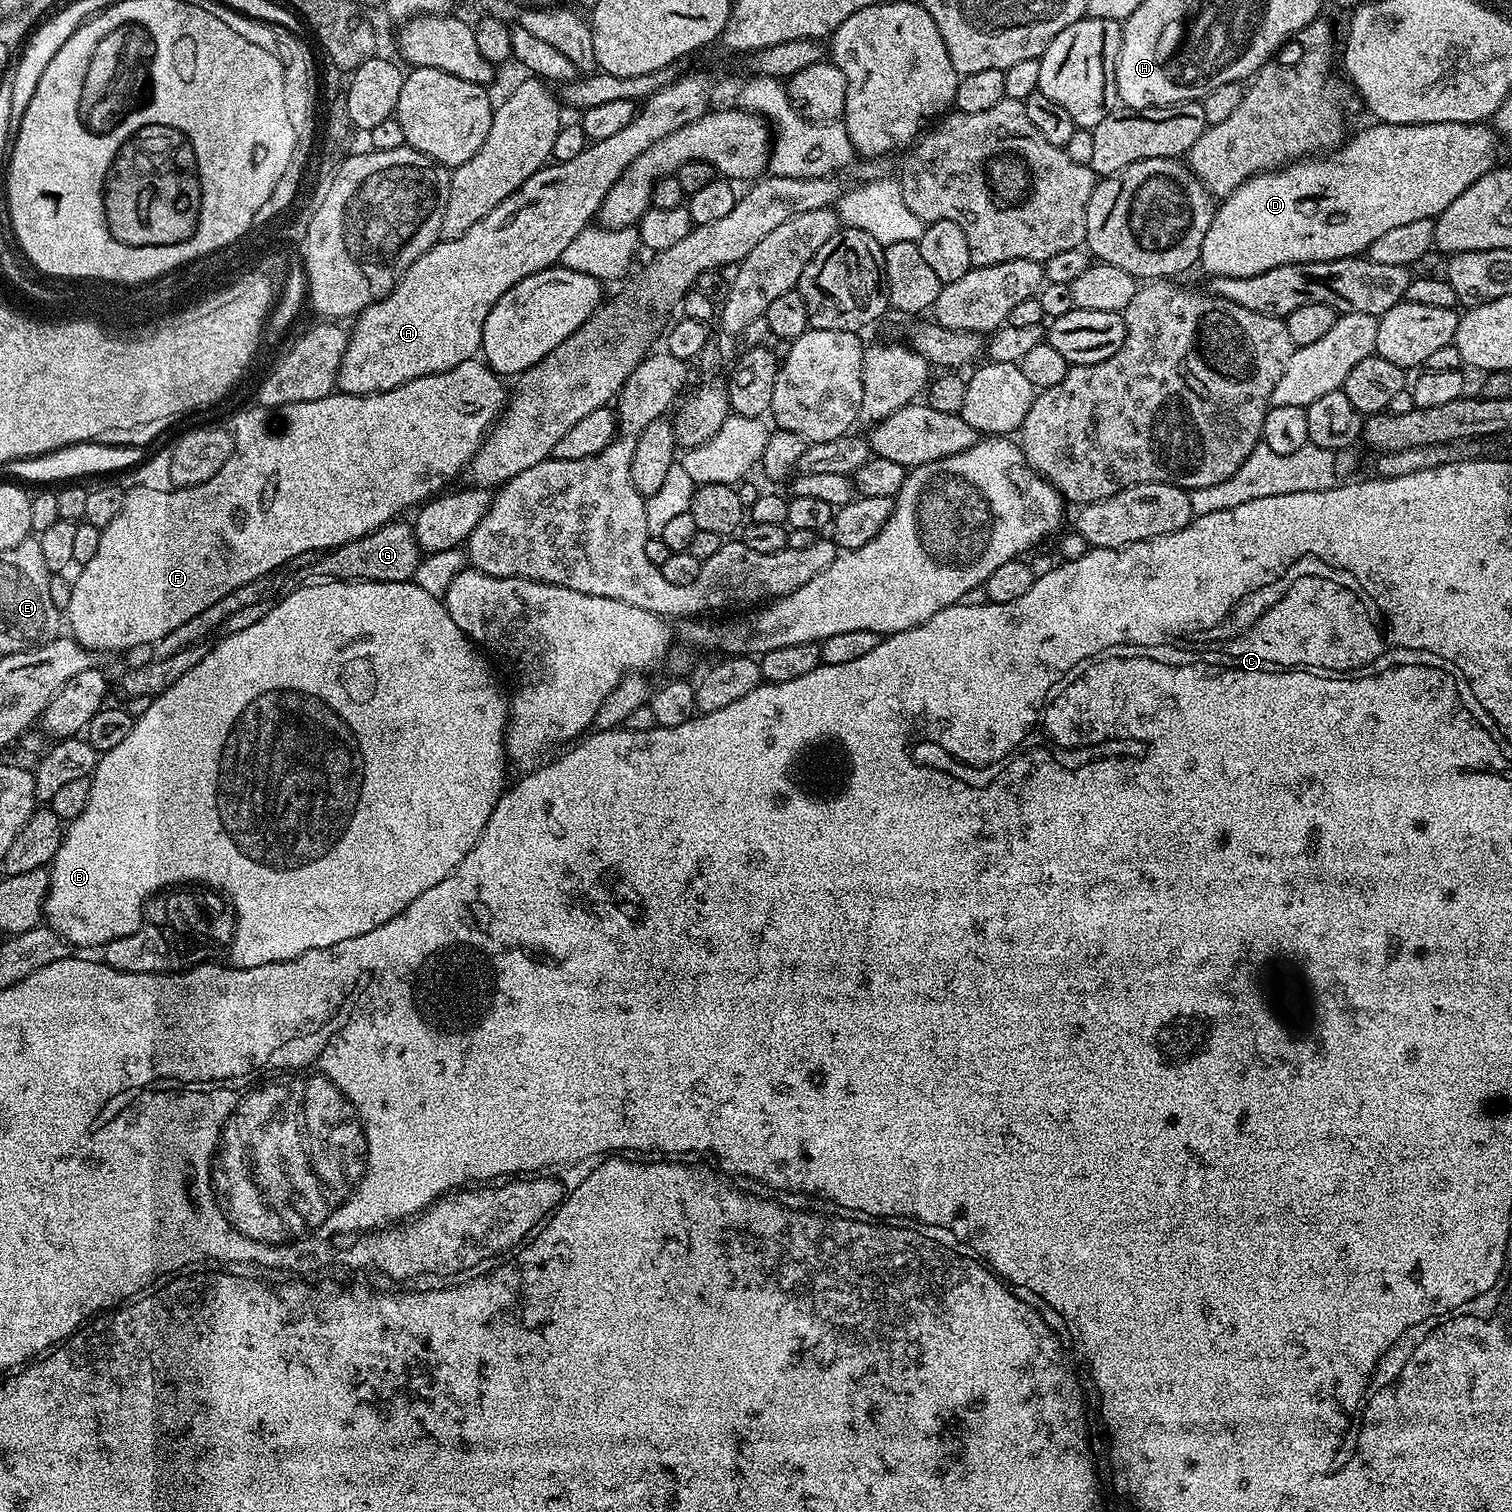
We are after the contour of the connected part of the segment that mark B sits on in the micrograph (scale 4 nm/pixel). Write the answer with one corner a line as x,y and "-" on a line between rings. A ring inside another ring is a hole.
325,579
323,582
309,582
302,588
293,588
287,594
281,595
269,607
266,618
262,622
254,622
247,630
228,632
225,640
217,642
213,648
209,647
204,653
202,662
194,666
194,670
186,670
170,690
166,690
160,696
155,697
149,703
148,708
141,716
132,721
130,734
126,739
114,746
114,750
103,753
96,761
96,768
91,774
92,785
88,801
84,808
67,825
64,840
58,846
58,854
54,854
51,865
48,868
48,897
44,903
43,919
49,928
57,932
69,945
77,944
80,948
96,948
110,943
113,938
122,938
126,934
134,934
138,930
140,920
144,917
144,905
149,899
167,889
169,886
184,886
189,882
195,882
200,886
207,886
221,894
230,901
233,912
236,913
236,933
232,936
230,945
231,963
237,968
249,968
250,966
266,966
277,964
283,960
293,960
295,956
306,954
306,950
322,950
326,946
334,946
338,942
346,942
346,938
358,938
358,934
370,934
370,930
378,930
390,918
394,918
418,894
426,894
430,886
438,886
442,878
446,878
460,865
462,858
470,854
474,842
482,834
494,806
500,801
505,791
504,764
506,765
506,753
504,751
504,734
506,731
506,712
500,709
500,696
494,689
488,688
488,664
479,656
477,645
465,636
462,630
450,618
448,609
444,607
443,599
439,596
426,594
415,582
378,582
377,580
333,580

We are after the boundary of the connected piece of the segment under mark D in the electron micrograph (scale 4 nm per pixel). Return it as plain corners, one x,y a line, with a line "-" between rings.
1372,122
1369,128
1364,128
1356,137
1345,139
1340,147
1327,153
1323,158
1305,158
1295,161
1275,172
1260,172
1251,176
1238,190
1219,201
1218,207
1212,213
1210,230
1206,230
1206,238
1202,238
1202,250
1198,261
1199,267
1208,271
1209,277
1225,276
1226,278
1250,278
1254,274
1262,274
1266,270
1274,270
1274,266
1287,264
1305,264
1306,262
1322,262
1323,260
1337,260
1347,256
1359,256
1367,253
1368,248
1381,234
1395,230
1397,226
1407,226
1409,222
1430,220
1442,214
1462,190
1470,190
1482,174
1497,167
1496,144
1498,136
1487,123
1463,124
1462,122
1434,122
1433,124
1381,124

